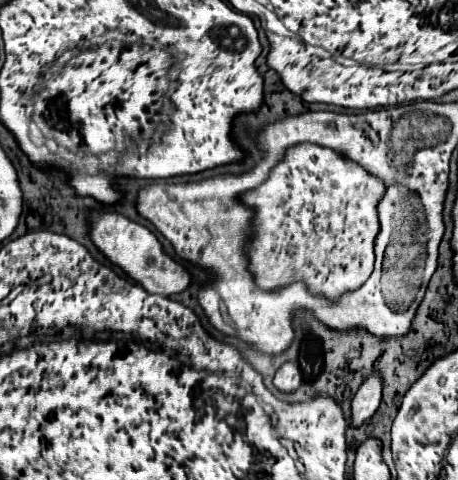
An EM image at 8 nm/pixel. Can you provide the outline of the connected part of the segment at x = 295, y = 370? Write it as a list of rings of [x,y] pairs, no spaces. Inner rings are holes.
[[[293,361],[283,363],[283,365],[277,369],[277,375],[275,375],[273,383],[275,383],[275,387],[281,389],[281,391],[293,391],[293,389],[297,389],[299,383],[301,383],[299,365],[293,363]]]

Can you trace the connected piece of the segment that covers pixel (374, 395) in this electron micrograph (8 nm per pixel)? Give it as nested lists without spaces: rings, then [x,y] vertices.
[[[373,371],[365,377],[361,383],[357,395],[353,397],[353,425],[361,425],[367,421],[375,409],[381,403],[381,391],[383,391],[383,377],[379,371]]]

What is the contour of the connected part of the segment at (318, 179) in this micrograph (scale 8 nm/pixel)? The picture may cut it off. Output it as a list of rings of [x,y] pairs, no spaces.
[[[313,143],[291,147],[261,187],[241,195],[246,205],[259,205],[257,231],[249,247],[249,269],[255,273],[257,283],[263,289],[277,289],[301,279],[313,293],[323,293],[327,297],[337,297],[345,291],[357,289],[357,285],[363,285],[363,281],[371,275],[375,261],[373,241],[379,231],[379,197],[383,197],[383,183],[359,165],[351,165],[351,161],[335,155],[335,151]]]

